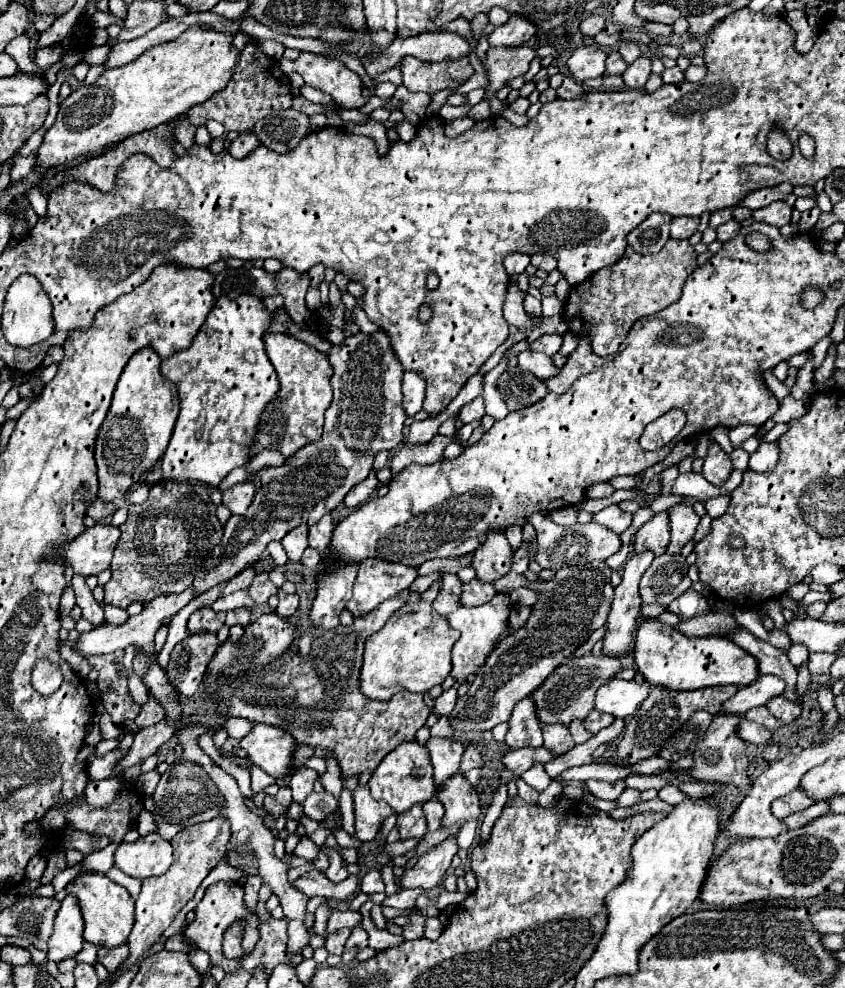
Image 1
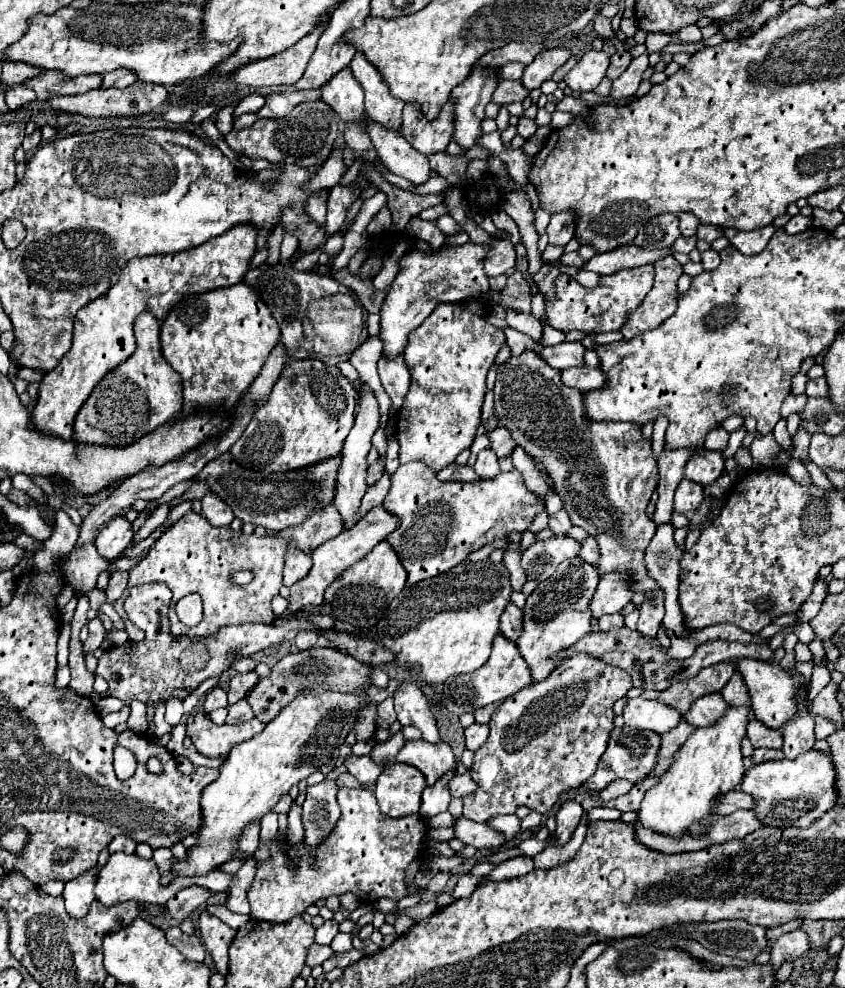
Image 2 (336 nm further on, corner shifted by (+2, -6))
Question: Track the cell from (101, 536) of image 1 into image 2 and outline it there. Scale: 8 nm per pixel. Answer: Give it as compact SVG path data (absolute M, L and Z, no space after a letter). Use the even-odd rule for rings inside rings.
M118 515L100 529L96 537L96 547L98 553L110 561L116 559L130 545L130 541L132 541L132 525L126 521L126 517Z

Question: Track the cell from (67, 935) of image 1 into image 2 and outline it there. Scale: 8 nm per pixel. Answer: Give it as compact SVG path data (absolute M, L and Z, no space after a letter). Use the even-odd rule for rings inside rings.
M96 869L82 873L80 877L66 881L66 889L62 893L66 901L66 911L70 917L84 917L94 901L94 885L96 885Z

